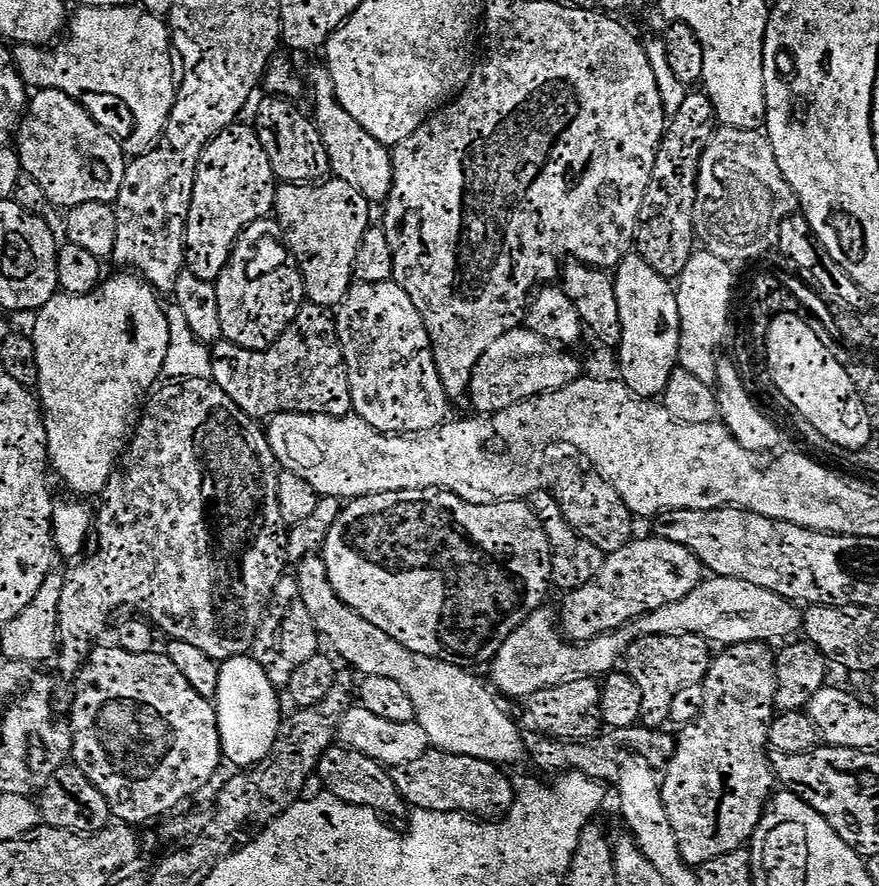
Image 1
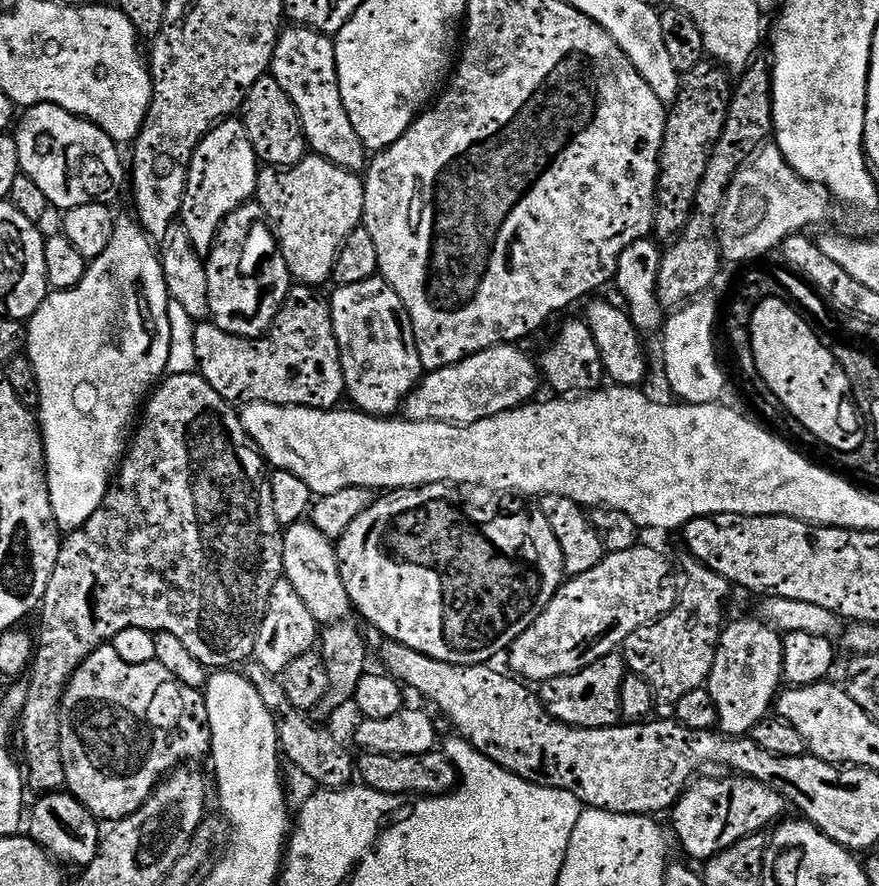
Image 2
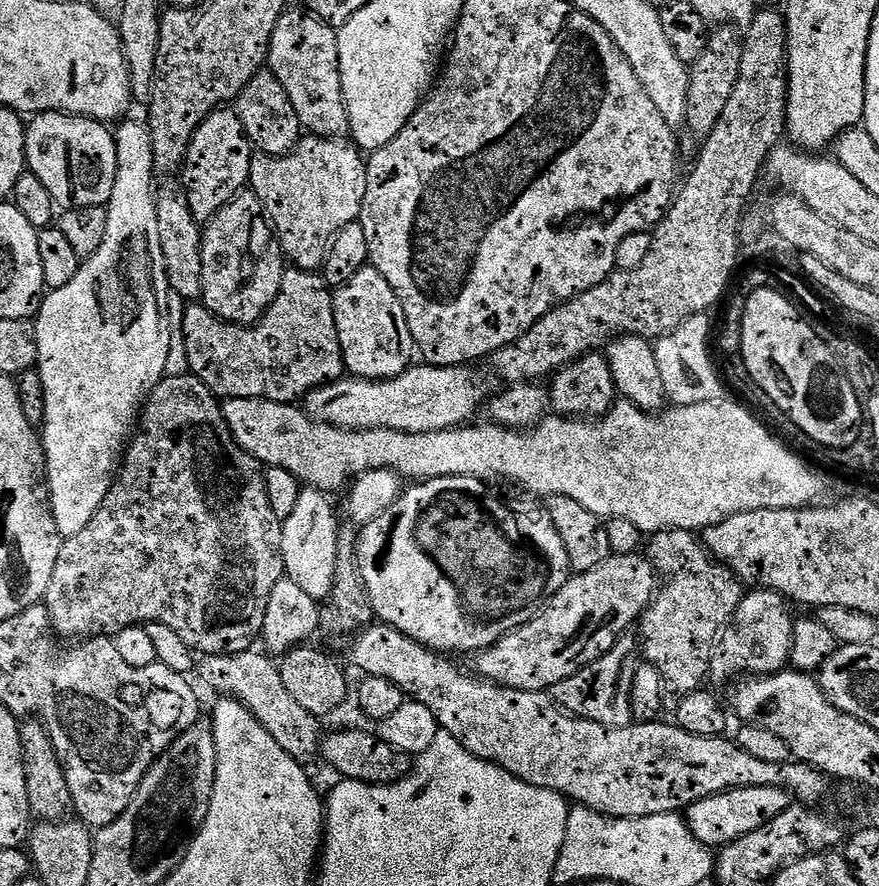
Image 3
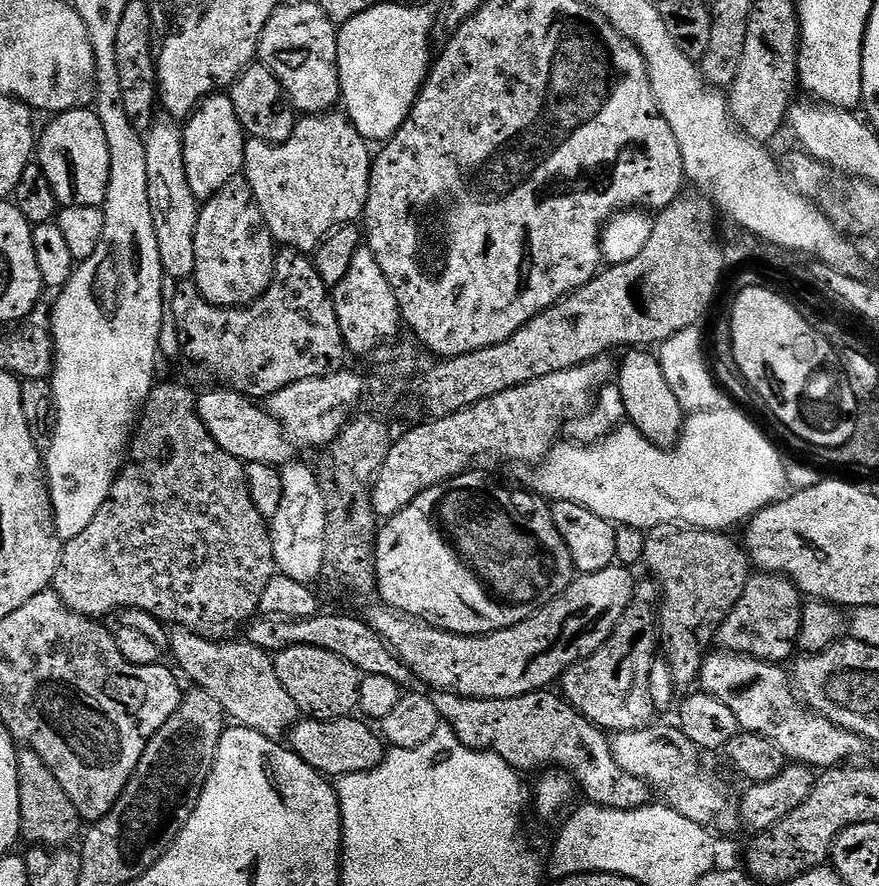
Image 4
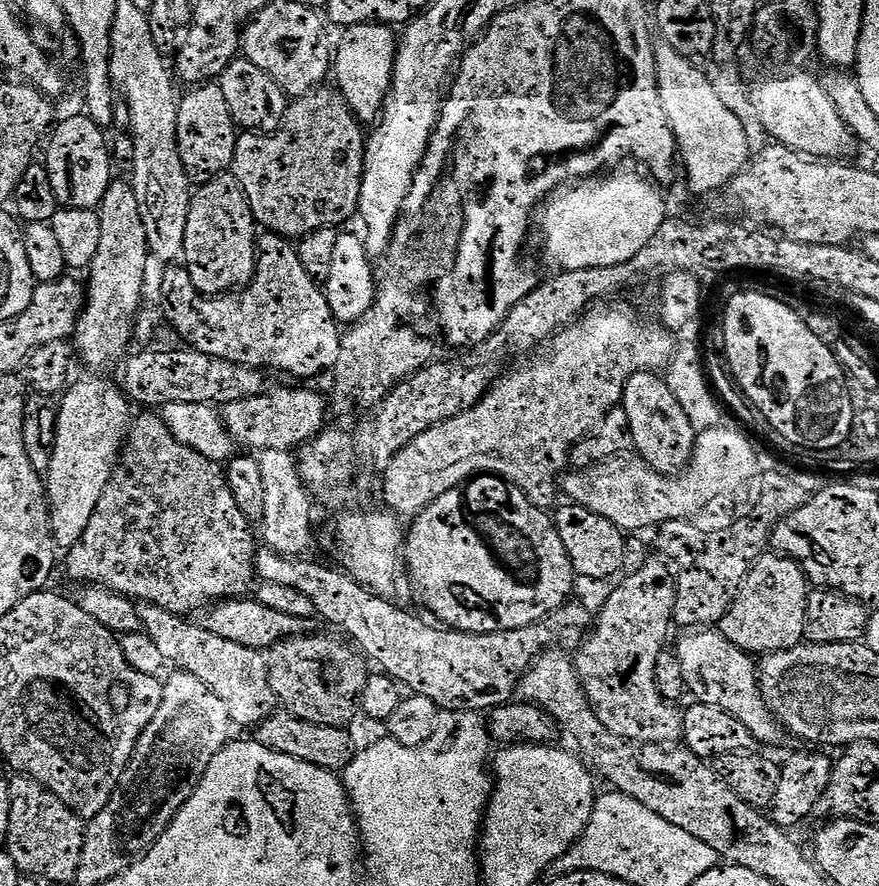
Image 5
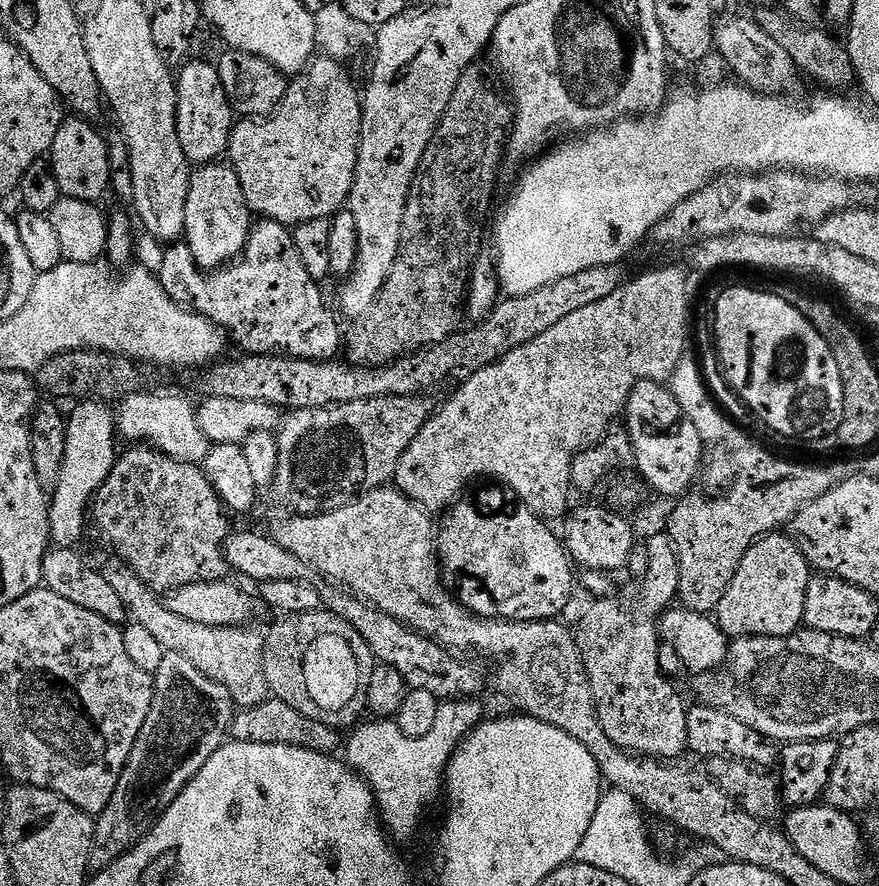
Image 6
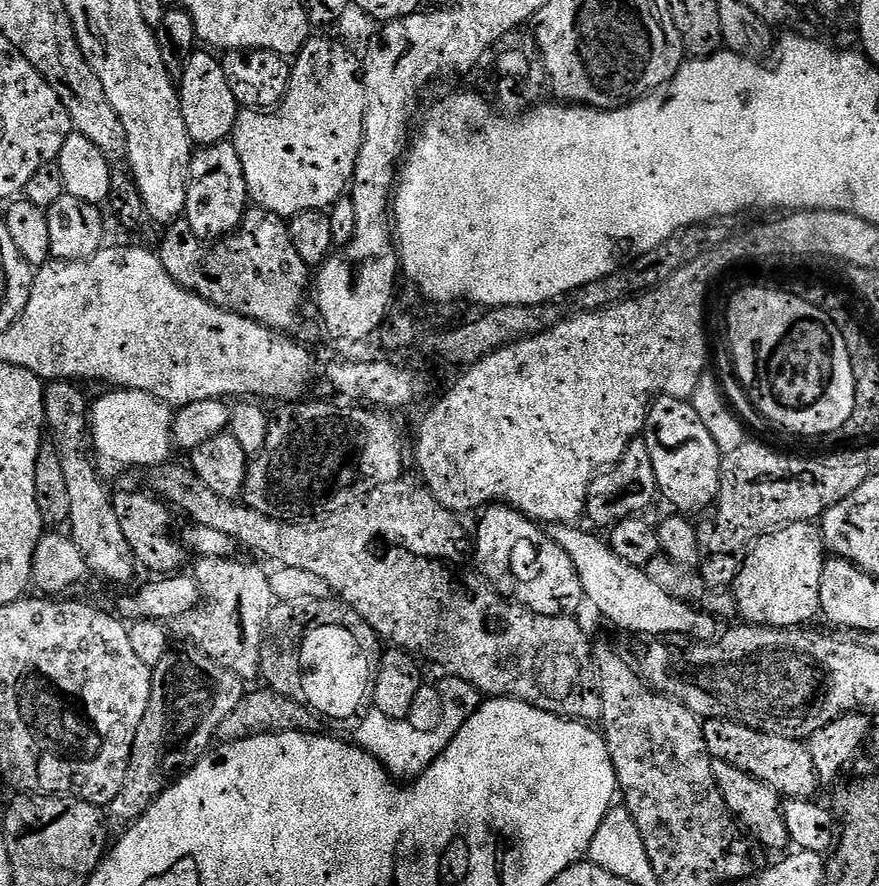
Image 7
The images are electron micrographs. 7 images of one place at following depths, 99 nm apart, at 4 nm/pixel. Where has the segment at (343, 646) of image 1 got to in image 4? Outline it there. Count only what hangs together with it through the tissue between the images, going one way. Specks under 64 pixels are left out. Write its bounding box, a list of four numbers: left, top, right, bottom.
[269,462,326,586]

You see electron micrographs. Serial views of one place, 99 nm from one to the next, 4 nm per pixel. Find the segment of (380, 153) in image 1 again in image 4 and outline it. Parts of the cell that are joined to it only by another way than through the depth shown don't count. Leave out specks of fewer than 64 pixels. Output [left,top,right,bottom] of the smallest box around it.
[258,3,340,116]

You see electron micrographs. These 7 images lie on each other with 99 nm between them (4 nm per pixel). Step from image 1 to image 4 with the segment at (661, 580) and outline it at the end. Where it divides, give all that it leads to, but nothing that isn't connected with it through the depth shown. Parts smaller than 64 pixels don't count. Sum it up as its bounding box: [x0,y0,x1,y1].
[366,566,637,700]

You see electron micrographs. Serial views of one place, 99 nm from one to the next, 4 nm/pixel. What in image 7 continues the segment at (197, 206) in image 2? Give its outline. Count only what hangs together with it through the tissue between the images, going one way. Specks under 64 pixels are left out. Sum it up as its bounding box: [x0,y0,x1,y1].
[178,51,234,146]

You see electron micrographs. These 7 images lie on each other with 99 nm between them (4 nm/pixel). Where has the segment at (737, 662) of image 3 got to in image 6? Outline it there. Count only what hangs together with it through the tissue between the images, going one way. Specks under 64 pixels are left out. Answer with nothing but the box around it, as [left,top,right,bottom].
[717,535,811,640]

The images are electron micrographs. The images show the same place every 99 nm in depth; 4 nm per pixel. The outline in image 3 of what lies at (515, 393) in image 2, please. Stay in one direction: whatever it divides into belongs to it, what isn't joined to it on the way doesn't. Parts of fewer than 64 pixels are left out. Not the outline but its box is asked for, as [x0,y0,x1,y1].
[304,364,489,433]

